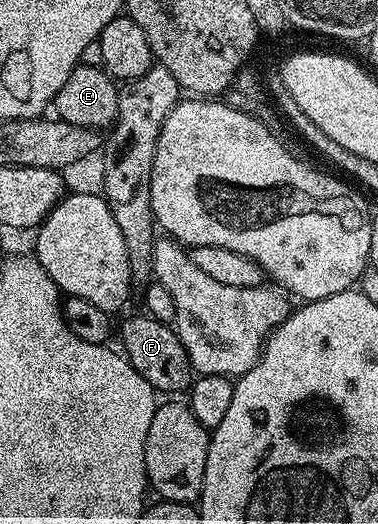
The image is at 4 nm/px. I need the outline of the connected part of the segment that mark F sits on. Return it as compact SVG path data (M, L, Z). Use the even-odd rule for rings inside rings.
M150 315L131 317L123 326L118 326L117 337L123 340L122 352L127 362L134 367L137 375L145 379L163 395L179 395L179 392L190 390L193 380L191 360L181 343L179 334L166 321L158 321Z

